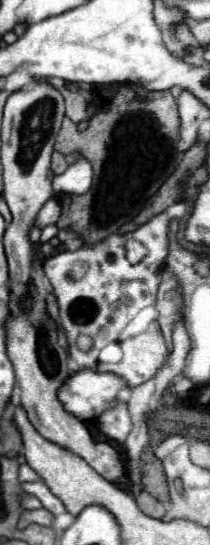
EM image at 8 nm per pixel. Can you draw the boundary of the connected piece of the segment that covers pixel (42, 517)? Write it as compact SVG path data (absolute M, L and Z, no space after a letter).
M42 507L42 511L26 511L22 517L20 517L20 523L18 527L20 529L26 529L26 525L30 523L42 523L42 525L52 525L54 523L54 515Z

